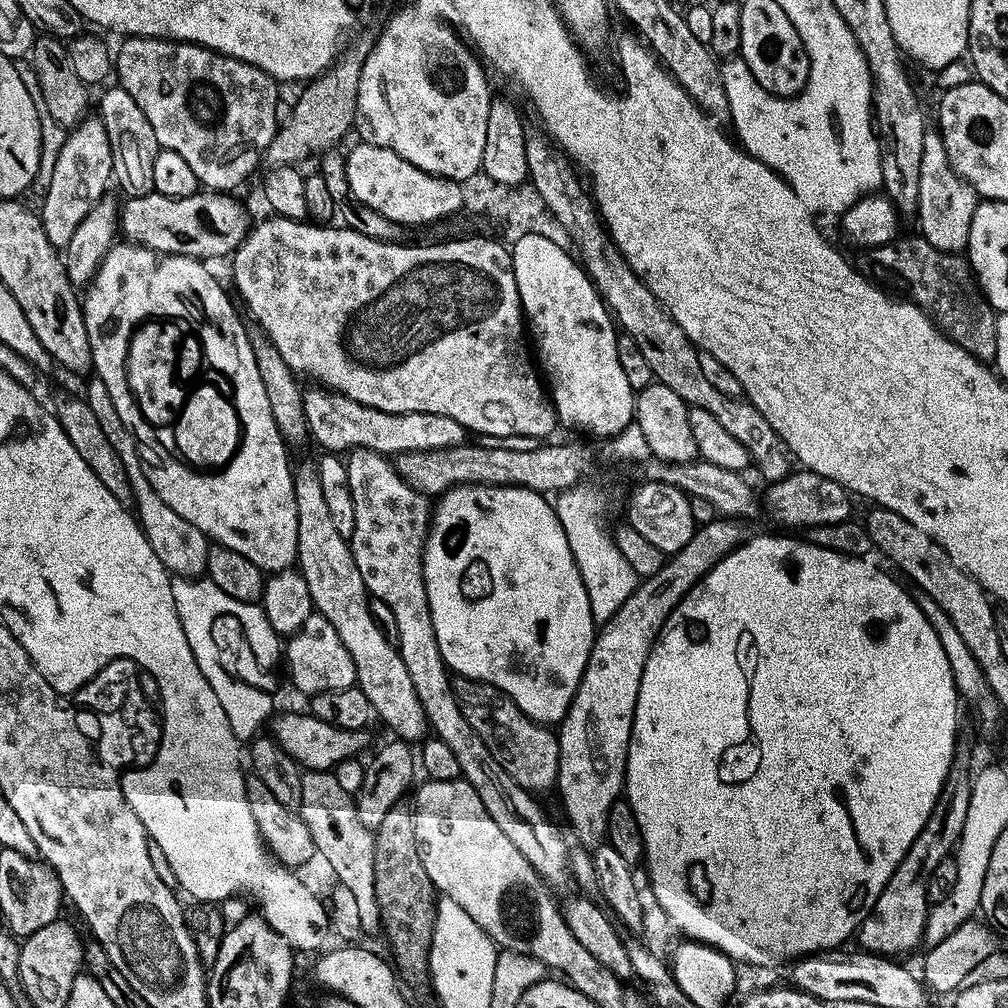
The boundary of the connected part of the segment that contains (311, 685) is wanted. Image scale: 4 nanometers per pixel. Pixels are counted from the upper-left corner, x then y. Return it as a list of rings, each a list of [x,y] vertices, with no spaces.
[[[314,614],[306,622],[306,626],[286,644],[286,668],[292,671],[292,684],[305,698],[318,694],[350,690],[357,687],[354,658],[350,658],[350,650],[338,638],[338,630],[324,616]]]

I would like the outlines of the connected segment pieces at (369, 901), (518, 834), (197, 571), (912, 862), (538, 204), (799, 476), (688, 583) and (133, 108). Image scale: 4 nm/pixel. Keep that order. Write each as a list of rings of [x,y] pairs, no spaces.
[[[332,772],[303,773],[302,802],[299,811],[314,838],[317,853],[334,870],[338,884],[346,886],[359,905],[359,916],[365,937],[380,936],[384,932],[378,895],[375,894],[375,842],[376,833],[364,828],[358,818],[354,796],[338,786]]]
[[[353,451],[346,463],[350,474],[350,492],[354,494],[354,510],[358,510],[358,526],[350,542],[354,562],[358,562],[358,570],[362,570],[362,582],[366,582],[369,597],[381,600],[394,612],[401,639],[400,657],[402,662],[406,662],[406,670],[410,670],[414,690],[418,690],[418,698],[435,739],[450,746],[450,751],[458,758],[458,766],[462,766],[463,779],[478,790],[478,798],[482,798],[482,806],[486,806],[490,818],[494,818],[502,834],[506,834],[506,838],[522,850],[540,879],[553,889],[571,885],[569,844],[564,842],[559,830],[544,818],[528,791],[518,786],[506,770],[502,770],[494,754],[490,754],[486,742],[478,738],[474,726],[466,722],[450,669],[444,665],[430,610],[428,583],[424,577],[424,551],[434,515],[433,501],[408,484],[400,476],[397,465],[378,452]]]
[[[98,378],[89,379],[88,382],[88,393],[86,393],[88,405],[90,410],[94,410],[94,414],[98,414],[98,422],[106,433],[106,438],[110,438],[114,450],[118,450],[118,458],[122,458],[122,466],[126,466],[128,481],[131,482],[136,495],[134,510],[150,546],[154,546],[154,554],[158,554],[158,558],[162,558],[162,566],[166,566],[166,570],[173,577],[185,580],[203,577],[208,570],[210,547],[208,536],[202,534],[202,530],[198,530],[198,526],[177,522],[178,518],[174,514],[174,510],[170,510],[170,506],[166,506],[166,502],[162,502],[158,490],[154,490],[154,486],[150,486],[150,478],[146,478],[144,473],[145,463],[140,459],[140,452],[136,448],[136,437],[122,422],[122,417],[119,416],[118,410],[114,406],[114,398],[110,398],[110,390],[106,390],[106,386]]]
[[[953,774],[944,784],[942,794],[934,806],[934,814],[930,814],[930,822],[918,834],[918,842],[910,846],[910,854],[898,866],[894,878],[886,886],[882,898],[874,906],[868,921],[861,926],[858,933],[859,946],[865,953],[877,953],[891,958],[904,958],[907,952],[924,944],[924,931],[928,925],[930,901],[928,899],[928,883],[934,878],[934,870],[942,862],[946,862],[960,847],[960,839],[966,830],[966,818],[970,815],[970,798],[973,781]]]
[[[483,170],[478,174],[474,174],[459,183],[462,190],[462,198],[465,211],[470,214],[484,216],[486,214],[506,223],[503,241],[507,245],[517,244],[526,235],[538,234],[550,242],[556,243],[562,250],[572,252],[574,244],[570,234],[564,229],[564,226],[556,220],[555,216],[549,212],[547,204],[542,200],[542,196],[538,190],[531,184],[525,184],[519,188],[508,188],[498,184],[488,176]]]
[[[807,470],[793,471],[784,480],[773,483],[768,489],[768,497],[763,497],[762,504],[768,507],[768,516],[776,524],[781,524],[781,529],[821,528],[822,526],[838,526],[847,524],[853,519],[852,500],[853,493],[834,482],[830,478],[822,478],[822,474],[814,474]]]
[[[717,518],[704,527],[697,527],[692,541],[686,548],[671,557],[664,568],[654,574],[651,583],[656,585],[656,592],[637,590],[614,614],[610,623],[599,629],[596,645],[590,654],[590,662],[586,666],[586,674],[582,678],[582,686],[578,686],[578,694],[566,714],[563,724],[559,725],[560,765],[556,788],[560,792],[560,800],[564,803],[564,812],[568,815],[568,824],[576,835],[575,843],[588,850],[595,850],[608,839],[608,823],[610,812],[616,803],[622,800],[628,783],[628,755],[634,730],[634,718],[638,710],[638,694],[642,690],[642,678],[646,674],[646,662],[650,662],[650,654],[654,650],[661,632],[668,627],[668,620],[674,610],[691,594],[692,589],[709,576],[719,560],[743,546],[750,533],[744,529],[745,521],[740,518]]]
[[[113,86],[101,98],[98,116],[103,120],[106,132],[110,136],[115,166],[113,175],[117,185],[120,184],[129,199],[153,195],[155,193],[154,167],[162,149],[158,142],[158,134],[154,134],[154,126],[150,126],[150,118],[142,114],[138,102],[134,102],[134,98],[130,98],[126,89],[119,86]]]

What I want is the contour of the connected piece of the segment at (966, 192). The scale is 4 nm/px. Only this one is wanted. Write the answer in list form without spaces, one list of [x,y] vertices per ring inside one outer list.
[[[938,132],[926,136],[926,151],[922,153],[922,183],[919,187],[920,220],[919,235],[930,246],[943,252],[967,253],[970,242],[970,226],[974,226],[974,214],[982,203],[976,192],[957,174],[946,154],[944,138]]]

